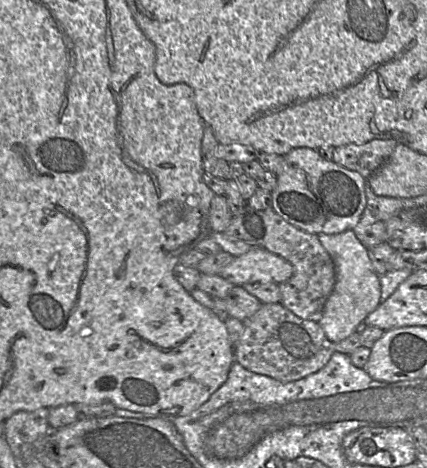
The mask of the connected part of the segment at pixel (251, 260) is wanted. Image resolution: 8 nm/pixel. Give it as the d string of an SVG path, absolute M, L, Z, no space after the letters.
M256 246L234 257L219 275L234 286L242 286L255 282L280 284L287 281L292 273L293 267L287 260Z

